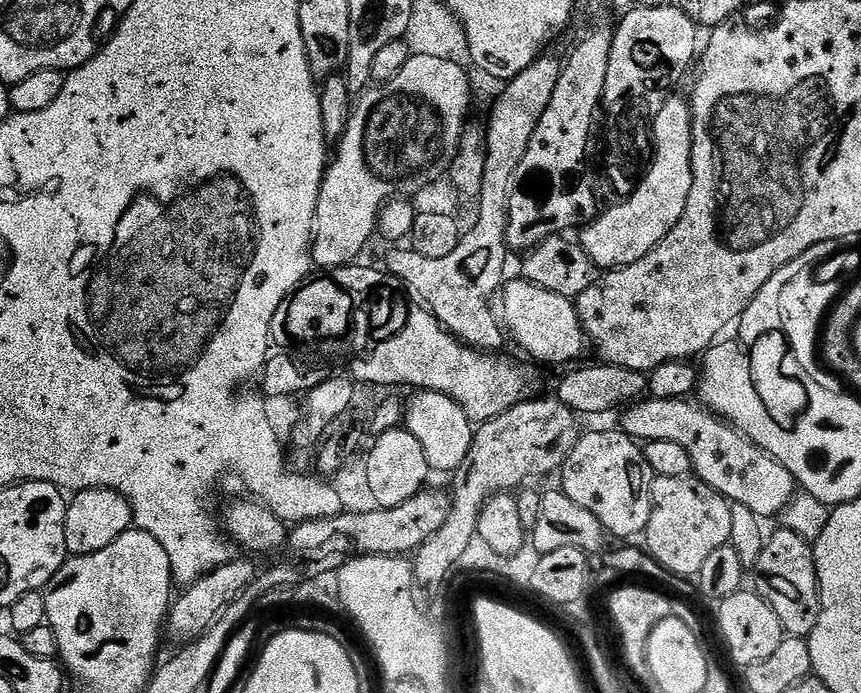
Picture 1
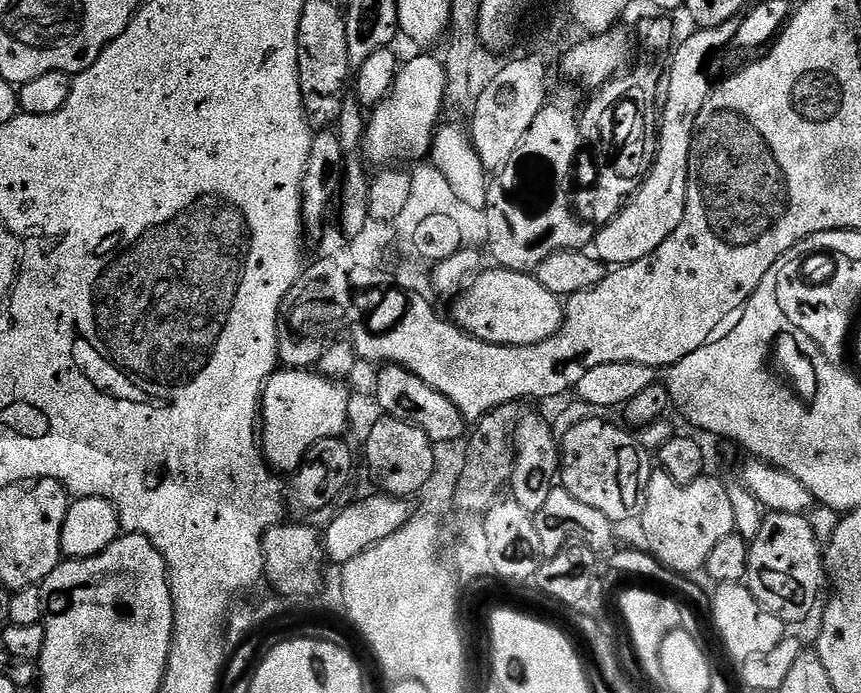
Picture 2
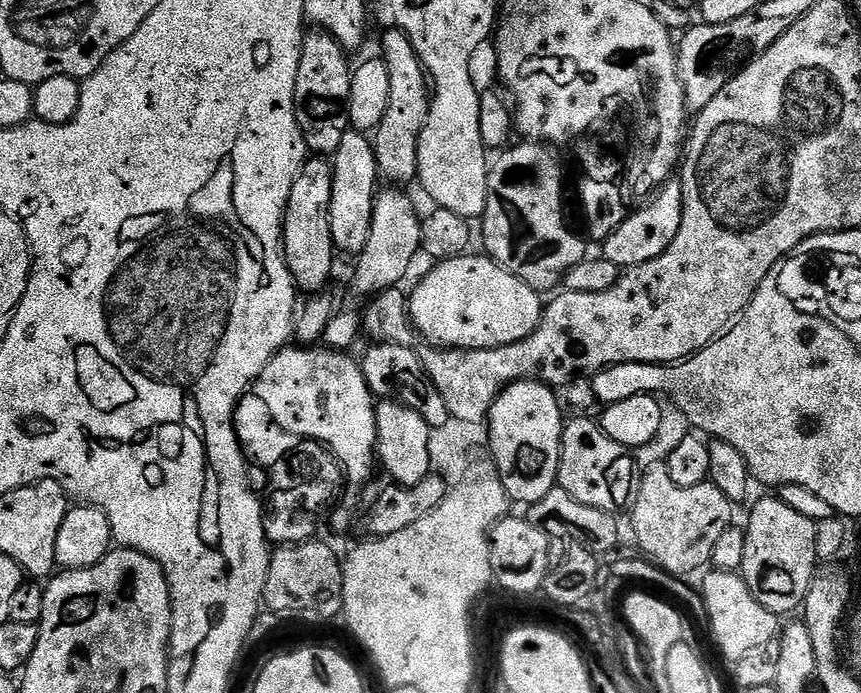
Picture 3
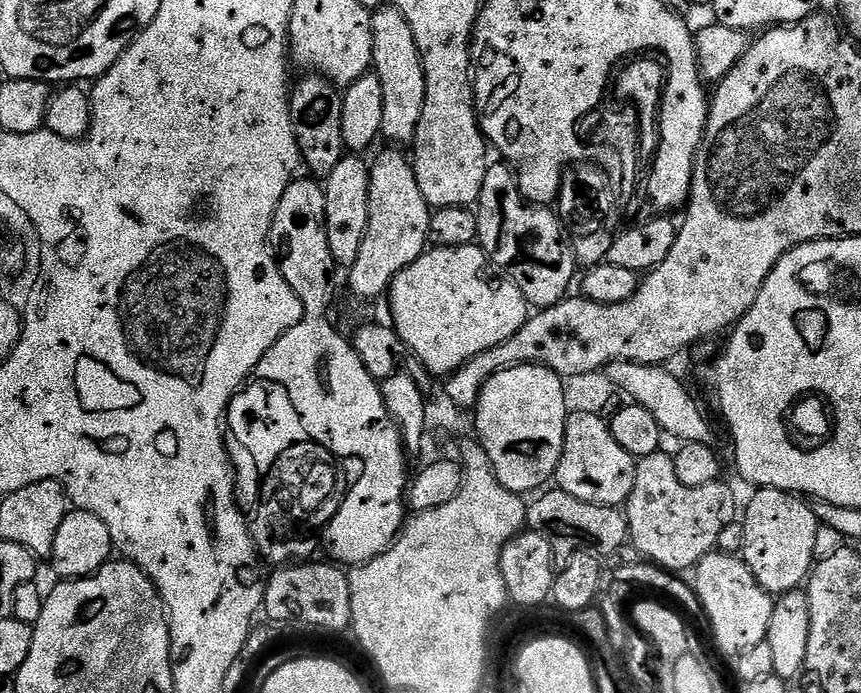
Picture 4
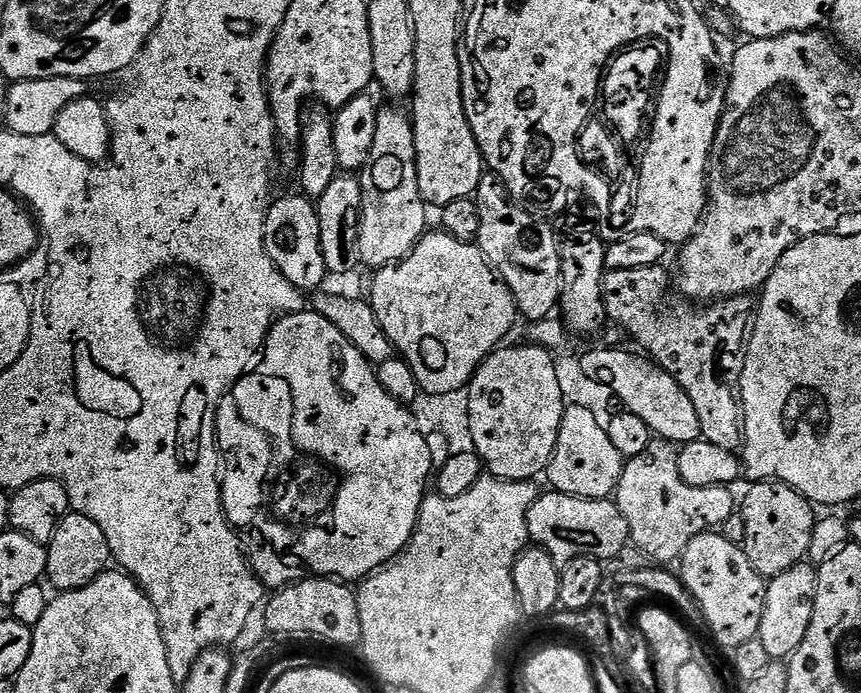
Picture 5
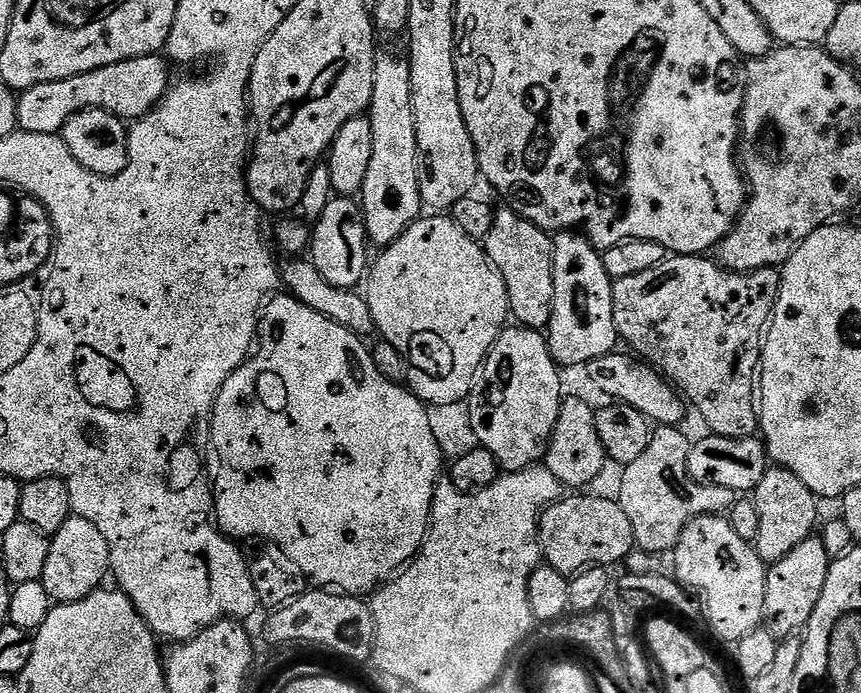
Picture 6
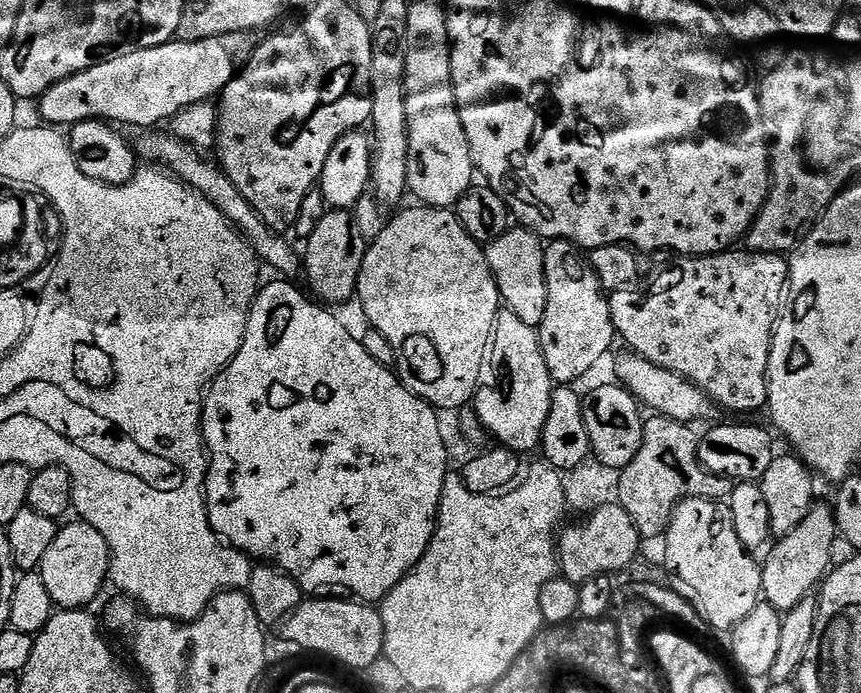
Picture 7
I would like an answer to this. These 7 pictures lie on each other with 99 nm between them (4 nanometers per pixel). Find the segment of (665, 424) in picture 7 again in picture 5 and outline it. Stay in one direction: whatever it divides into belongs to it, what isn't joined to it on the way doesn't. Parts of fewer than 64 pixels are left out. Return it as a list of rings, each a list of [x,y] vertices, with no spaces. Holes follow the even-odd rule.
[[[653,438],[650,446],[642,450],[642,454],[627,457],[624,465],[624,473],[618,482],[614,493],[614,503],[618,510],[622,510],[622,518],[626,518],[628,535],[631,543],[638,550],[646,553],[657,565],[668,566],[670,562],[679,561],[683,556],[686,546],[698,538],[698,534],[719,529],[737,511],[738,500],[732,497],[733,489],[703,488],[702,486],[690,486],[682,482],[682,474],[678,474],[678,448],[677,445],[661,438]]]

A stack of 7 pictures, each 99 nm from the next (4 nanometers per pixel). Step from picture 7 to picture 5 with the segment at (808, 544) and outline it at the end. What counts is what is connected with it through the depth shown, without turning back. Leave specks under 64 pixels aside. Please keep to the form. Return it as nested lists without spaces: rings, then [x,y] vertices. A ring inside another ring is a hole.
[[[801,562],[782,574],[771,577],[766,584],[766,602],[758,639],[766,650],[769,661],[784,662],[802,646],[810,618],[814,618],[817,569],[811,563]]]

